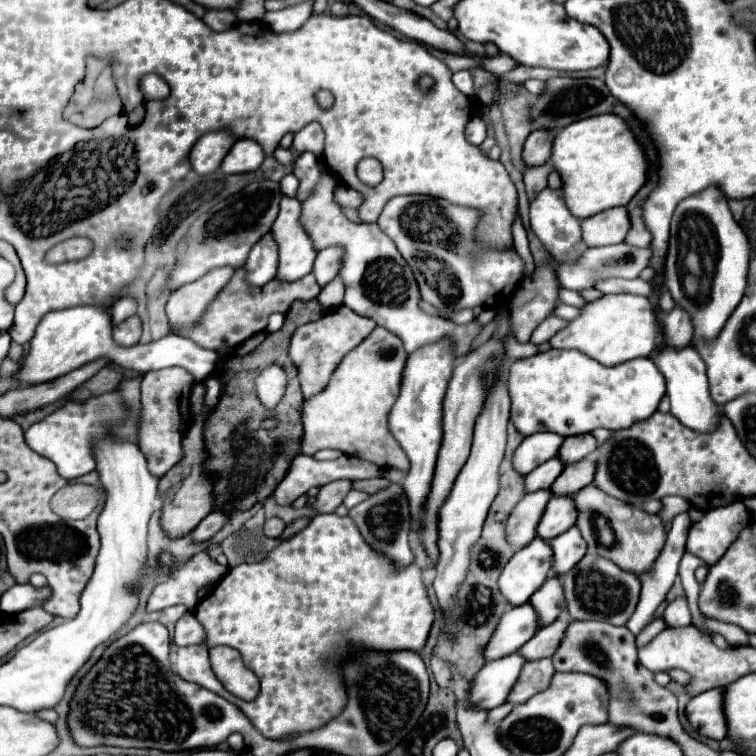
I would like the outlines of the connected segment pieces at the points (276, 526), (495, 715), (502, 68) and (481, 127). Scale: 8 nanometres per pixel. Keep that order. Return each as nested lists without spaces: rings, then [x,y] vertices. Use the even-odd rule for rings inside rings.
[[[272,517],[272,519],[266,519],[266,525],[264,525],[264,533],[267,537],[278,537],[280,533],[284,531],[284,521],[278,519],[278,517]]]
[[[504,703],[504,705],[496,707],[496,709],[492,709],[492,711],[490,711],[490,722],[500,723],[512,709],[514,709],[514,703],[510,703],[510,705]]]
[[[498,53],[496,57],[482,57],[482,67],[498,77],[498,75],[514,69],[516,61],[512,61],[512,57],[504,57],[504,53]]]
[[[474,115],[466,125],[466,139],[472,145],[480,145],[486,139],[486,123],[480,115]]]

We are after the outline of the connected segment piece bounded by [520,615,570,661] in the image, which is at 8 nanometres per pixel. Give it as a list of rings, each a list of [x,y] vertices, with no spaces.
[[[558,617],[556,621],[552,621],[552,625],[544,625],[542,629],[536,631],[536,635],[520,649],[520,653],[528,659],[528,661],[536,661],[536,659],[544,659],[544,657],[552,657],[552,653],[558,649],[566,627],[570,621],[562,617]]]

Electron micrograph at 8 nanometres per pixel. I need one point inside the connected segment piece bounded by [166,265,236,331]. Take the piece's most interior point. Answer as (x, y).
(187, 304)

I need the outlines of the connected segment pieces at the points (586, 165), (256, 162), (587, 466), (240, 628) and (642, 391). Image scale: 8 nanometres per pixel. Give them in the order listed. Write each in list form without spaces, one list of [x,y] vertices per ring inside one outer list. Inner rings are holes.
[[[614,113],[586,117],[560,129],[554,139],[550,163],[560,173],[566,205],[578,219],[586,219],[610,207],[628,205],[648,181],[650,169],[650,161],[630,125]]]
[[[238,139],[230,153],[222,161],[224,173],[248,173],[256,171],[264,161],[264,151],[254,139]]]
[[[578,461],[564,469],[564,473],[552,485],[552,493],[576,493],[578,489],[592,483],[596,473],[596,461]]]
[[[336,513],[316,515],[302,531],[272,549],[264,561],[232,567],[198,603],[194,613],[206,629],[208,645],[178,649],[178,675],[184,681],[212,689],[212,693],[236,703],[268,739],[290,739],[320,729],[338,717],[348,701],[344,679],[340,679],[342,661],[358,651],[420,651],[434,623],[434,607],[422,583],[420,567],[414,561],[400,567],[380,555],[364,541],[360,529],[348,515],[340,517]],[[216,645],[238,649],[244,663],[258,675],[262,689],[254,701],[238,699],[216,679],[208,659],[208,647]]]
[[[550,349],[530,359],[514,361],[510,365],[508,391],[512,399],[512,421],[520,433],[532,435],[538,431],[554,431],[554,433],[564,433],[564,437],[570,437],[570,435],[590,433],[598,427],[618,431],[630,427],[636,421],[648,419],[652,413],[656,413],[658,403],[666,393],[666,385],[662,373],[648,357],[632,359],[616,367],[604,367],[598,361],[582,355],[580,351]]]

